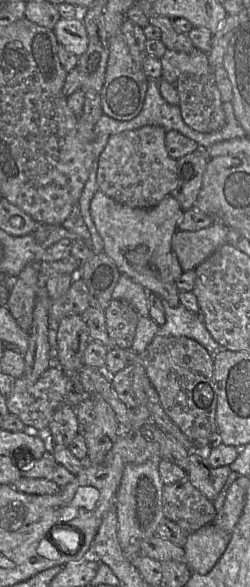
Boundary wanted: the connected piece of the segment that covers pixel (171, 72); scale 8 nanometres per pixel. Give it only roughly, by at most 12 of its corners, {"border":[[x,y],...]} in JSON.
{"border":[[167,49],[162,78],[184,122],[201,133],[225,125],[207,54]]}

